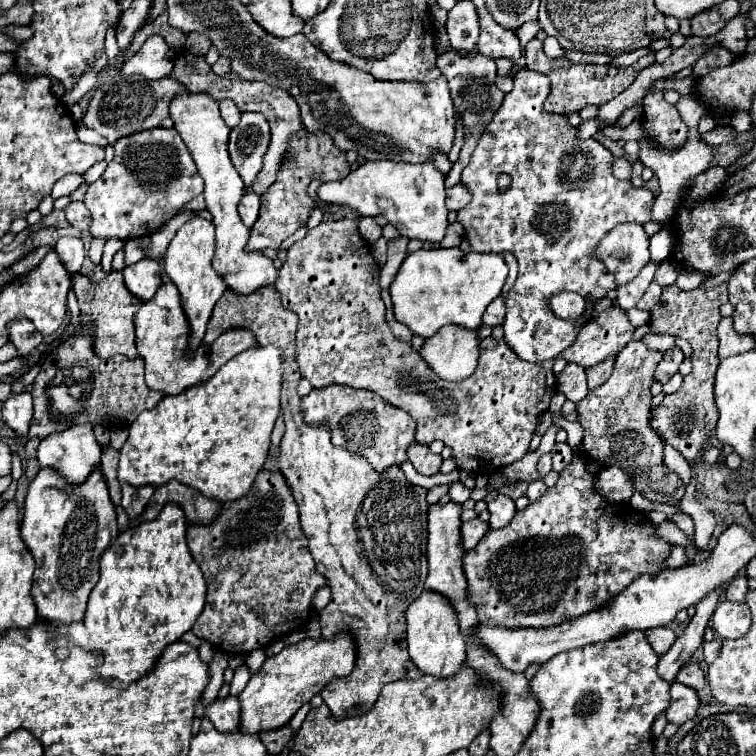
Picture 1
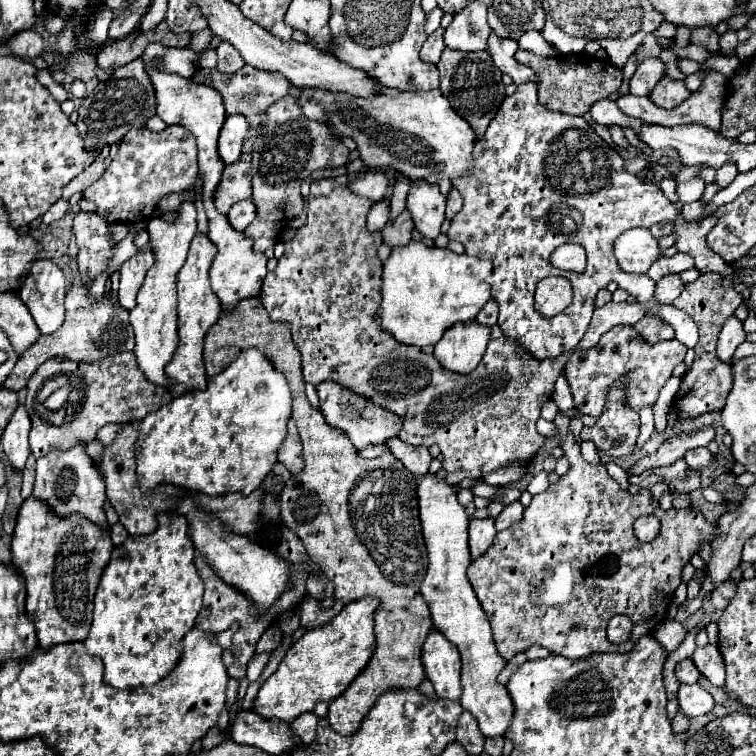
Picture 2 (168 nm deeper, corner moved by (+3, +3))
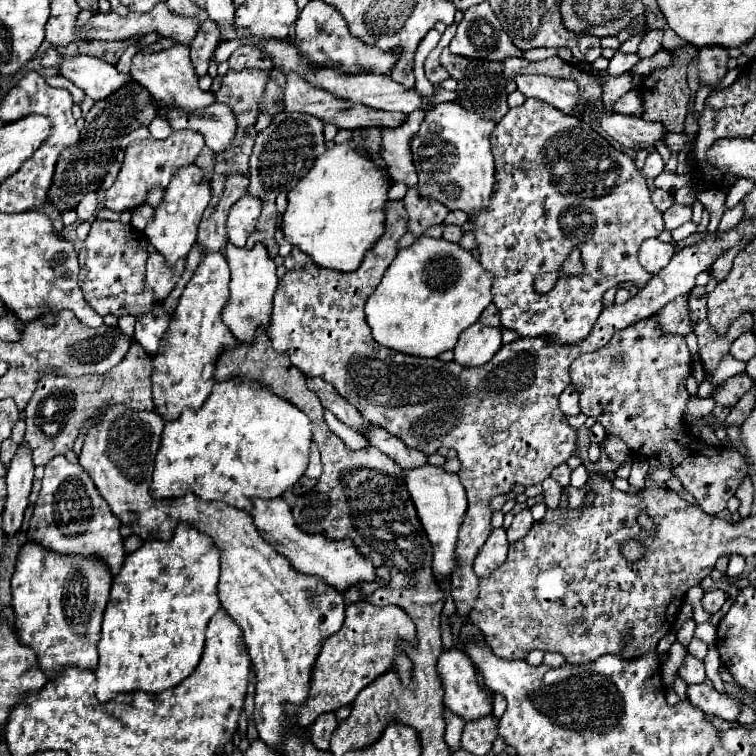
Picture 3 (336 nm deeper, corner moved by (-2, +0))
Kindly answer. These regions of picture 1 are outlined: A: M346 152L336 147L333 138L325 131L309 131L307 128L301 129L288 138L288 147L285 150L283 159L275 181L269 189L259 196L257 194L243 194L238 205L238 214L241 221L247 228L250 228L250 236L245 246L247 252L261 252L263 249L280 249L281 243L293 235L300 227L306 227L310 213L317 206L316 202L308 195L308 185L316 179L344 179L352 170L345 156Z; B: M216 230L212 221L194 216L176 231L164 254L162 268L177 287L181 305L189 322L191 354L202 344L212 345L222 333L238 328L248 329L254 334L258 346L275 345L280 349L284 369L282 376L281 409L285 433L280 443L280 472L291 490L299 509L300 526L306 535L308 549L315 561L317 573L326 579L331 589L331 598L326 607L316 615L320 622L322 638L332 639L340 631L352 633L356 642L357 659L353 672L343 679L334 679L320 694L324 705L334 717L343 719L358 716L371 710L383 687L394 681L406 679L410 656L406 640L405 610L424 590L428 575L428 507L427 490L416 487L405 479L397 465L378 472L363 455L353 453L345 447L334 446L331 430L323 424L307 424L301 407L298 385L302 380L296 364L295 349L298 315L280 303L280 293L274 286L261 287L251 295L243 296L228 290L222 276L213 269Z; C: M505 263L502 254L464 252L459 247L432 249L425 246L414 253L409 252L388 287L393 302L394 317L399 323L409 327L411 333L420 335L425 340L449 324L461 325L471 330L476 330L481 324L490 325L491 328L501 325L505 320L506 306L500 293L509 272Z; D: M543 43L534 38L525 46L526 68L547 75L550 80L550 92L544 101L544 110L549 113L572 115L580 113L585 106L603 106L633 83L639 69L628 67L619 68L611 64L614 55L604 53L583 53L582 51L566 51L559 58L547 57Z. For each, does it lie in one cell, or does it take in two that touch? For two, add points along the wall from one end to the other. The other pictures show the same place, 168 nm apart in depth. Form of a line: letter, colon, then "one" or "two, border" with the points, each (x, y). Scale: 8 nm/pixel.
A: two, border (260, 196), (257, 218), (249, 227)
B: two, border (227, 290), (212, 308), (202, 343)
C: two, border (499, 296), (482, 313), (482, 323)
D: two, border (564, 57), (581, 63), (610, 64)

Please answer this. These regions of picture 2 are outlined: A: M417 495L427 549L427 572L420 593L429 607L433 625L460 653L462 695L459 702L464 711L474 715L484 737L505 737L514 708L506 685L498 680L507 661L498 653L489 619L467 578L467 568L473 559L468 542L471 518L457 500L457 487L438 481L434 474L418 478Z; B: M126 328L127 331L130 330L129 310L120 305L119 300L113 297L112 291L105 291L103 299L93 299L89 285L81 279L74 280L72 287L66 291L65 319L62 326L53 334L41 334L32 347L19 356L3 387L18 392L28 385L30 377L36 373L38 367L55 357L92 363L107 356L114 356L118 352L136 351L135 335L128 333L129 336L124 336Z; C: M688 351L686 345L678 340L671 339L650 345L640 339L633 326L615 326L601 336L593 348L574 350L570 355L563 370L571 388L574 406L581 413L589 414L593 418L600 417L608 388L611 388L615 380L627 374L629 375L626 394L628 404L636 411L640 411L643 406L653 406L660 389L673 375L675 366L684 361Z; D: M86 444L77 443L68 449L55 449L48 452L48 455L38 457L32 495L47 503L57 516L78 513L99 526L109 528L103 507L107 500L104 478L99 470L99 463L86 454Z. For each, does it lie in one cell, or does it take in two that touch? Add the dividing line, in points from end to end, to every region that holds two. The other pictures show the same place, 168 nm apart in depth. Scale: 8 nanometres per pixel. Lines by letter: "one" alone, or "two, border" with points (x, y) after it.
A: one
B: one
C: one
D: one

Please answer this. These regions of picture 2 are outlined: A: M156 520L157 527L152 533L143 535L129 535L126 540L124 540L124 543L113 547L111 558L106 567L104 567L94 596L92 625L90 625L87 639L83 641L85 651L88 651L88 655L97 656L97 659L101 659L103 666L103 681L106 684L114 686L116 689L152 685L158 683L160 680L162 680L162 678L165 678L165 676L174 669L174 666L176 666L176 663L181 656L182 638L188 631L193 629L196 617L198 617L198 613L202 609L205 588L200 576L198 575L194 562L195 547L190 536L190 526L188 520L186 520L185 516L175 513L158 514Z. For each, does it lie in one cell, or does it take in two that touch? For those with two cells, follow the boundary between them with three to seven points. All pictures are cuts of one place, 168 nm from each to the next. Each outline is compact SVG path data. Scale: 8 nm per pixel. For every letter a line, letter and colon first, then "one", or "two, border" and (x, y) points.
A: one

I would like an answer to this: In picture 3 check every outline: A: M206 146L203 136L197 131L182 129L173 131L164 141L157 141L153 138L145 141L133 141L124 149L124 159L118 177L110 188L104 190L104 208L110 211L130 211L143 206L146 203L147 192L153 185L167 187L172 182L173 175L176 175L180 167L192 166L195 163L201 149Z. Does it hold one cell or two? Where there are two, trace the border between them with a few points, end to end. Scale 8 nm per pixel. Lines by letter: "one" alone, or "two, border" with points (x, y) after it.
A: one

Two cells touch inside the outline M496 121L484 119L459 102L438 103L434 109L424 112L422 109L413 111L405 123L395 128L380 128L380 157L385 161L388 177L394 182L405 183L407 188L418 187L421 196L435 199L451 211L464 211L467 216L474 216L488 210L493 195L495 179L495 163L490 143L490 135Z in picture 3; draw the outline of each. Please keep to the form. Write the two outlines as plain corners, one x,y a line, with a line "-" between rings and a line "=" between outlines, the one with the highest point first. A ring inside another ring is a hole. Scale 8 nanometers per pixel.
459,102
438,103
426,112
417,138
412,140
412,156
418,173
421,196
435,199
451,211
464,211
474,216
488,210
493,195
495,163
490,135
496,121
484,119
=
422,109
413,111
407,117
405,123
395,128
380,128
381,131
381,152
380,157
385,161
387,167
388,177
394,182
405,183
407,188
415,187
418,185
418,173
414,165
412,148
412,140
417,138
419,128
421,128
422,120
425,118
426,112

